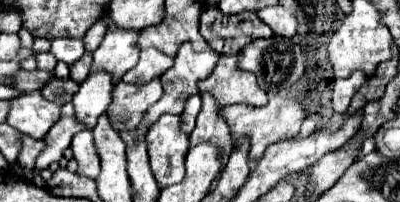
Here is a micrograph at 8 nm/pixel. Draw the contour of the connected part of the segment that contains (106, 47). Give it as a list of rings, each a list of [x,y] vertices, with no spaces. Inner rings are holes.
[[[110,28],[98,50],[94,50],[92,70],[106,70],[112,74],[114,84],[120,82],[120,78],[138,64],[138,36],[138,30]]]

